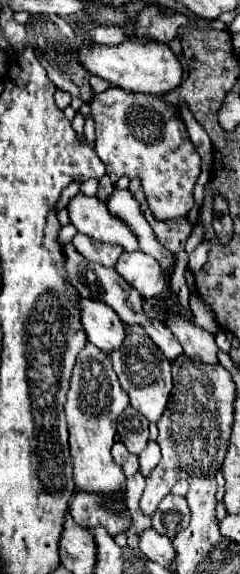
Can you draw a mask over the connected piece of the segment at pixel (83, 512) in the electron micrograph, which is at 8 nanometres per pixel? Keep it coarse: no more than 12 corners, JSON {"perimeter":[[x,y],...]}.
{"perimeter":[[77,493],[69,513],[81,527],[127,531],[131,519],[115,515],[105,497]]}

